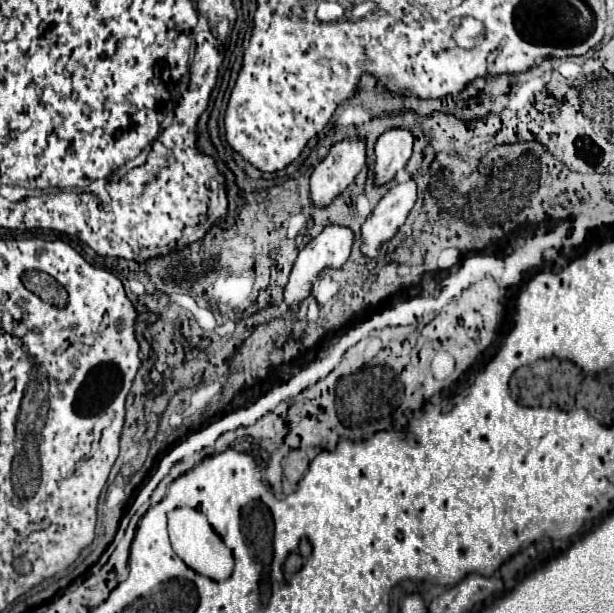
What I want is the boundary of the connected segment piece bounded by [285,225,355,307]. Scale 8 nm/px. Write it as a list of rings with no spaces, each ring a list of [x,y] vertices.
[[[327,225],[317,237],[313,237],[301,251],[299,251],[299,257],[293,265],[293,271],[291,271],[291,277],[289,277],[289,283],[287,283],[287,289],[285,289],[285,303],[287,305],[297,305],[301,299],[305,299],[309,295],[309,289],[311,289],[311,283],[317,279],[317,275],[323,271],[323,269],[339,269],[349,253],[351,253],[351,245],[353,245],[353,231],[349,227],[343,227],[343,225]]]

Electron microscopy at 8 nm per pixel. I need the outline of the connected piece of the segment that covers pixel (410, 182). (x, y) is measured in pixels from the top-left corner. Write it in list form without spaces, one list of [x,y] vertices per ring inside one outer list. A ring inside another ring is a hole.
[[[413,177],[393,185],[381,197],[381,201],[377,203],[377,207],[361,227],[363,255],[367,257],[377,255],[377,251],[381,249],[381,243],[391,239],[397,233],[399,225],[405,223],[415,201],[417,201],[417,183]]]

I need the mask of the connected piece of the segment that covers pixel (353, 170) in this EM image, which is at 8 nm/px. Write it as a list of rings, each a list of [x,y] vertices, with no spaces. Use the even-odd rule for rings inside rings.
[[[345,139],[331,147],[329,155],[311,173],[311,199],[329,205],[357,177],[365,165],[365,139]]]

